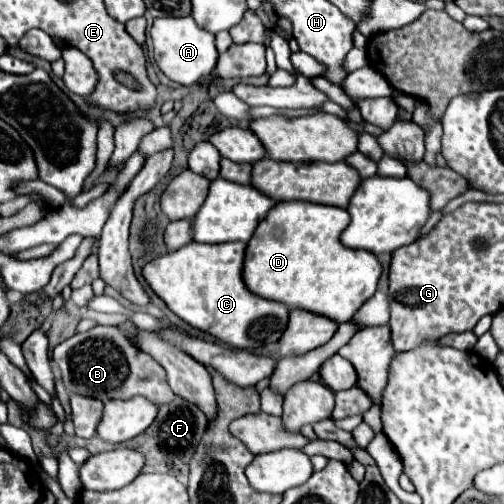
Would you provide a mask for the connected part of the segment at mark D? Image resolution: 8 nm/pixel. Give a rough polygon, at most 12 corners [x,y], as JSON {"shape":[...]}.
{"shape":[[278,204],[248,242],[262,298],[348,322],[376,254],[340,244],[350,214]]}

